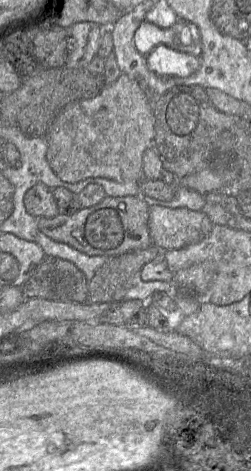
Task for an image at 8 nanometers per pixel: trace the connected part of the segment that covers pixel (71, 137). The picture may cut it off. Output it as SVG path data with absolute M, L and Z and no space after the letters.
M122 74L117 81L112 84L108 84L105 89L95 97L79 100L77 102L73 102L68 104L56 117L53 124L51 125L47 135L46 141L48 143L47 150L47 161L51 166L52 170L56 173L56 175L67 183L77 183L87 178L106 178L111 179L116 182L130 182L130 181L140 181L141 195L148 196L161 201L170 201L174 198L176 194L176 187L179 186L171 186L161 179L150 180L143 178L143 156L145 151L154 146L154 138L155 138L155 117L153 114L153 103L150 101L150 96L146 93L146 91L132 78L128 77L126 74Z

